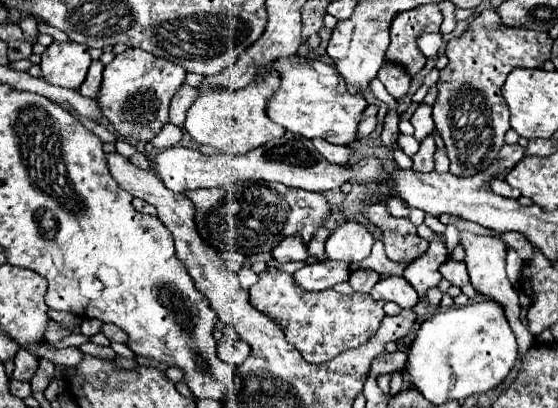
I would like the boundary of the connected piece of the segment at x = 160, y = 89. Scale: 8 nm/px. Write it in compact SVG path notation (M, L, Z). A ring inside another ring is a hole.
M128 48L126 52L116 54L114 60L104 68L104 80L96 100L102 114L112 122L120 136L124 136L128 142L148 142L168 122L170 100L182 86L184 76L186 72L182 66L156 58L148 52Z

